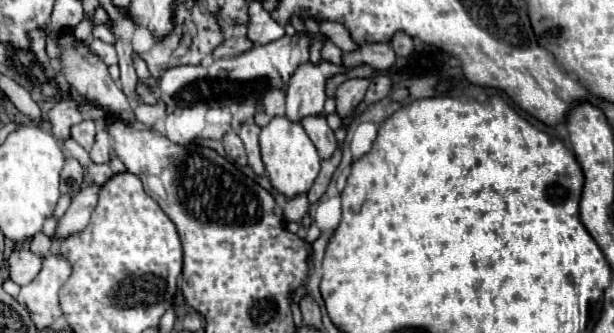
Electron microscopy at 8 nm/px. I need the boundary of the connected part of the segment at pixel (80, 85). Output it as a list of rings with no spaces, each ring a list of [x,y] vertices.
[[[70,29],[62,31],[56,39],[54,39],[60,47],[60,55],[58,55],[58,61],[60,61],[60,69],[62,69],[62,75],[64,79],[68,81],[68,85],[72,85],[76,89],[76,93],[84,99],[84,101],[90,101],[90,103],[96,103],[100,107],[104,107],[108,113],[124,119],[124,121],[134,121],[134,113],[132,113],[132,103],[128,101],[128,97],[124,95],[124,91],[112,81],[112,77],[108,75],[108,65],[90,51],[88,43],[84,41],[78,41],[74,37],[74,33]]]

